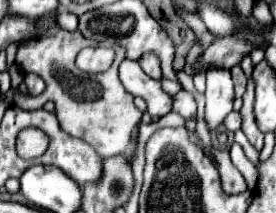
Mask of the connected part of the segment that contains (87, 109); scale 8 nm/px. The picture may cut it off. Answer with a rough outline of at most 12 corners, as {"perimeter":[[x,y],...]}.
{"perimeter":[[50,26],[20,44],[16,66],[44,78],[64,132],[102,158],[122,154],[142,118],[118,58],[82,74],[74,58],[94,46]]}

